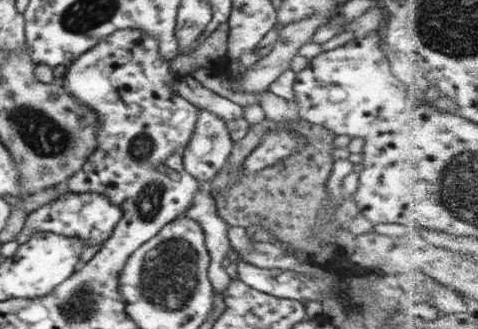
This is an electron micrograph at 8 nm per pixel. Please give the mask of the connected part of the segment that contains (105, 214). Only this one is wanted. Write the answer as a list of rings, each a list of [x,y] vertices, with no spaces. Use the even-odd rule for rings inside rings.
[[[69,190],[51,203],[29,213],[16,240],[21,245],[37,232],[51,232],[63,237],[77,237],[85,241],[85,248],[89,248],[107,240],[122,215],[121,207],[113,205],[109,197],[101,193],[73,193]]]

